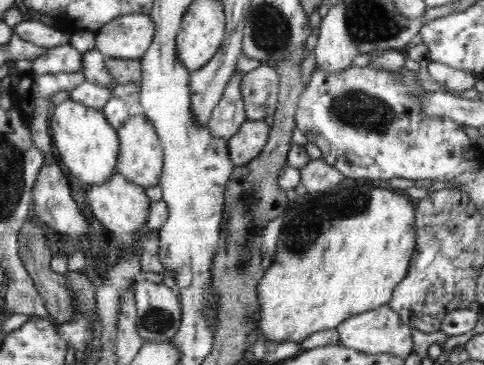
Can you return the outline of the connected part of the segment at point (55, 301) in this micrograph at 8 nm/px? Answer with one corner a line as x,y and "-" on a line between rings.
27,220
25,225
22,225
18,235
18,254
20,255
21,261
28,271
30,278
33,280
35,287
41,294
41,299
45,308
49,310
49,314
53,316
53,319
58,324
67,323
73,313
75,313
75,298
73,298
73,288
69,291
69,282
63,274
53,272
49,264
51,261
51,249
47,244
43,228
37,223

